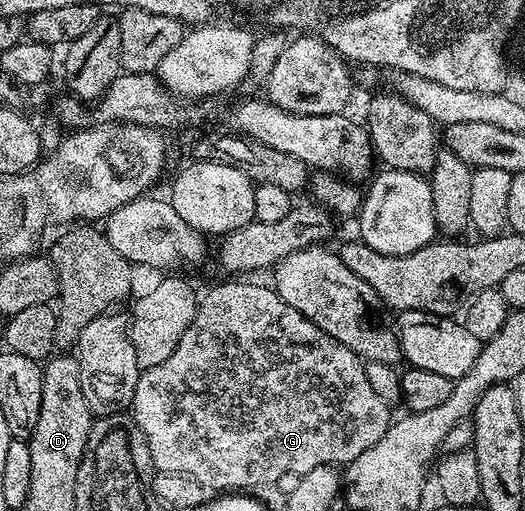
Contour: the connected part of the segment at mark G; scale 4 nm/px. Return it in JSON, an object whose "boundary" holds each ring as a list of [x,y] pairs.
{"boundary":[[[227,280],[220,286],[215,286],[207,295],[202,295],[198,303],[195,318],[185,328],[185,336],[173,348],[174,354],[196,354],[199,359],[196,362],[167,362],[157,364],[157,368],[149,368],[140,373],[137,380],[137,392],[133,392],[129,413],[134,418],[137,428],[147,441],[147,447],[151,453],[151,465],[156,471],[177,472],[181,476],[189,476],[197,480],[197,484],[204,486],[208,492],[251,492],[255,485],[275,484],[279,476],[286,474],[304,474],[318,466],[342,467],[351,462],[365,448],[373,448],[381,436],[385,436],[387,427],[393,421],[393,414],[390,414],[388,403],[373,392],[369,380],[365,380],[365,365],[358,356],[345,344],[333,340],[317,324],[313,324],[297,308],[289,308],[285,300],[270,285],[258,286],[251,280]]]}

